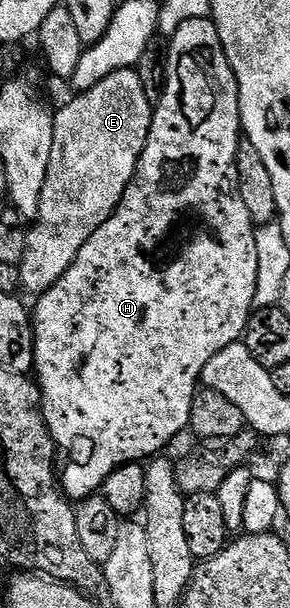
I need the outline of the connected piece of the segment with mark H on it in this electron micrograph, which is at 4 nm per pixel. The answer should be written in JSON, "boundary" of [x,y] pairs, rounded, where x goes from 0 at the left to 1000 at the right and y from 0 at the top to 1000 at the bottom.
{"boundary":[[[731,28],[645,33],[631,39],[617,39],[617,46],[600,53],[593,63],[583,64],[583,110],[576,112],[576,125],[569,127],[569,145],[555,151],[552,168],[538,169],[528,183],[528,202],[521,204],[521,217],[514,219],[514,234],[500,238],[500,248],[479,263],[466,289],[452,296],[452,303],[438,309],[438,316],[424,322],[414,339],[403,340],[403,347],[369,362],[369,368],[355,368],[355,375],[341,375],[341,382],[328,382],[328,388],[314,388],[314,395],[300,395],[300,401],[286,401],[286,408],[272,414],[272,421],[259,421],[245,441],[231,441],[231,447],[217,447],[210,459],[162,482],[138,485],[124,492],[128,505],[117,502],[107,510],[121,627],[141,645],[141,673],[155,683],[155,696],[169,701],[169,714],[183,719],[207,752],[210,747],[224,752],[224,762],[214,766],[207,762],[203,766],[203,798],[224,817],[241,822],[290,822],[324,817],[369,789],[369,783],[383,783],[383,776],[397,770],[434,766],[445,760],[486,760],[490,757],[514,757],[531,750],[552,748],[566,742],[555,738],[593,720],[617,719],[634,707],[648,709],[655,706],[652,686],[659,684],[659,664],[666,663],[666,653],[683,645],[700,605],[714,605],[728,586],[769,579],[769,572],[783,572],[797,566],[834,561],[845,541],[859,531],[859,518],[879,508],[872,500],[879,493],[879,461],[893,456],[893,421],[879,416],[879,388],[886,387],[886,380],[879,368],[866,362],[866,355],[852,349],[852,336],[838,336],[838,322],[831,321],[831,308],[824,304],[824,283],[817,281],[817,245],[831,242],[838,232],[834,220],[817,127],[783,99],[783,92],[769,86],[769,72],[755,66],[755,53],[741,46]]]}

